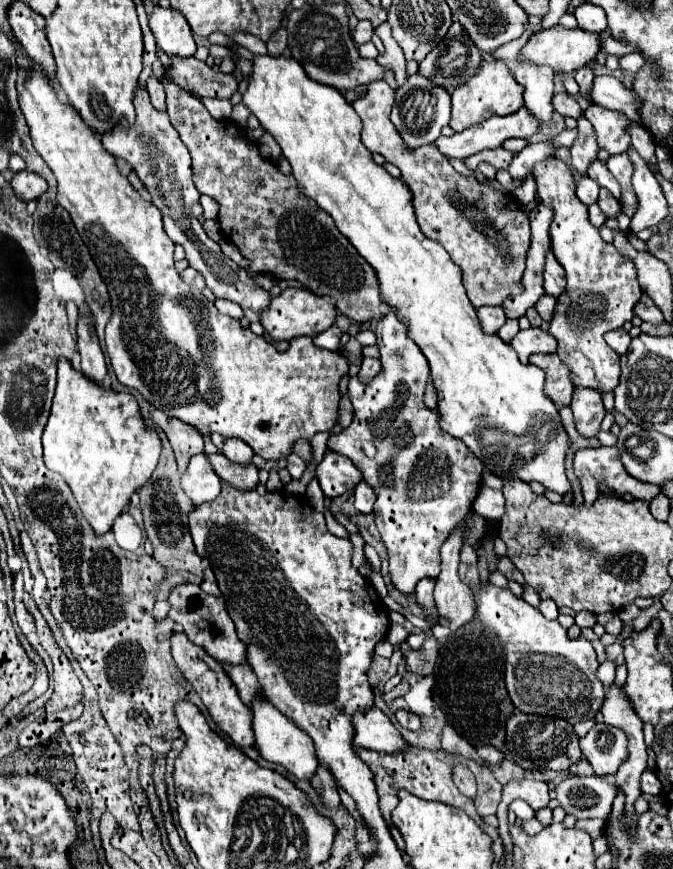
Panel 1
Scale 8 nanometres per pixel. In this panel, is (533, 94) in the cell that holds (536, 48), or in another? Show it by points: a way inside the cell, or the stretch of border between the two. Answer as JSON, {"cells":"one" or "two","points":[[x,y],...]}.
{"cells":"two","points":[[519,61],[531,62],[532,64],[540,66],[549,66],[555,72],[555,75]]}

